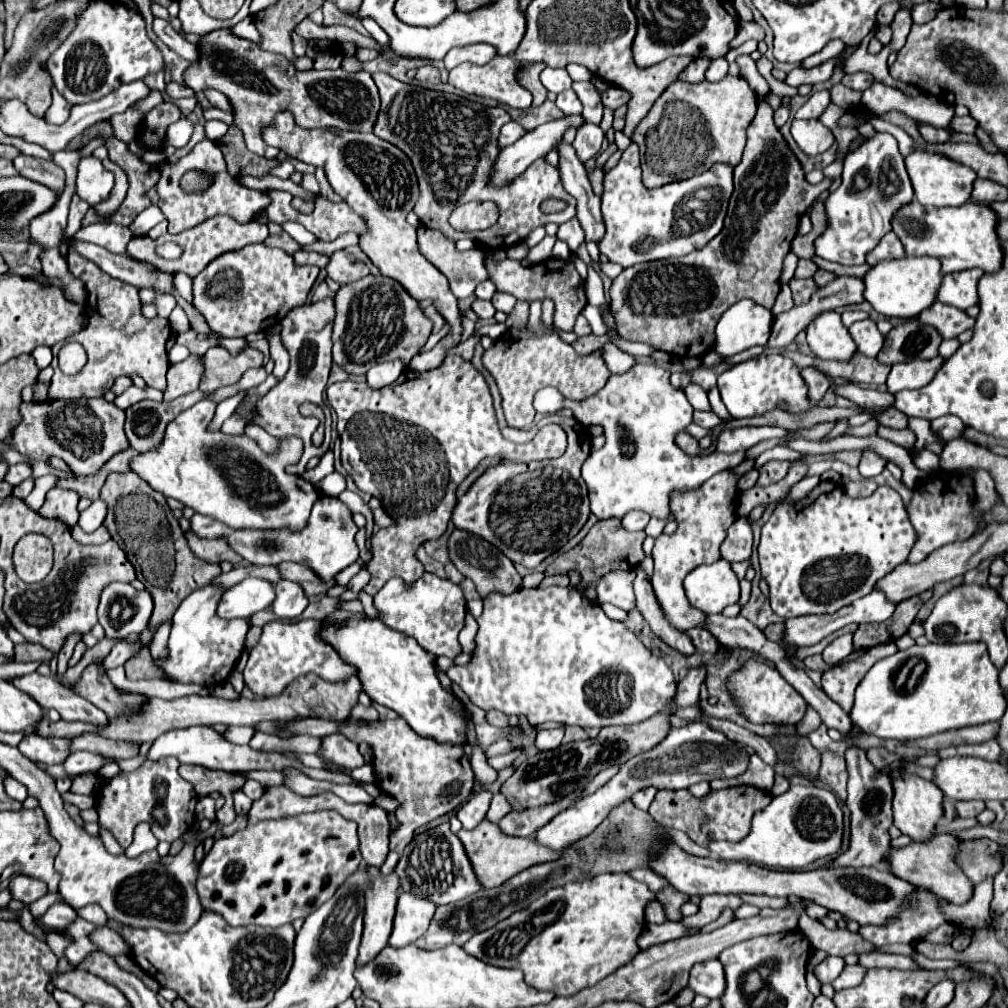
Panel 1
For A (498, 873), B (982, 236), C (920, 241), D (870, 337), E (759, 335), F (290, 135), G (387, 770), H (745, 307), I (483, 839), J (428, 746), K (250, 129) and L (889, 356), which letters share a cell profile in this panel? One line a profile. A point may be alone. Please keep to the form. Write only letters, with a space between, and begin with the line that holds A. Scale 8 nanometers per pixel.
A I
B C
D
E H
F
G J
K
L

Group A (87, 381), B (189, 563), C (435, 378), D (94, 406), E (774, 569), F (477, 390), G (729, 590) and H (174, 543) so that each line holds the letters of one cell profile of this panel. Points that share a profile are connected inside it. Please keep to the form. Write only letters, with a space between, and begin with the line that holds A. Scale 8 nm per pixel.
A
B H
C F
D
E
G

